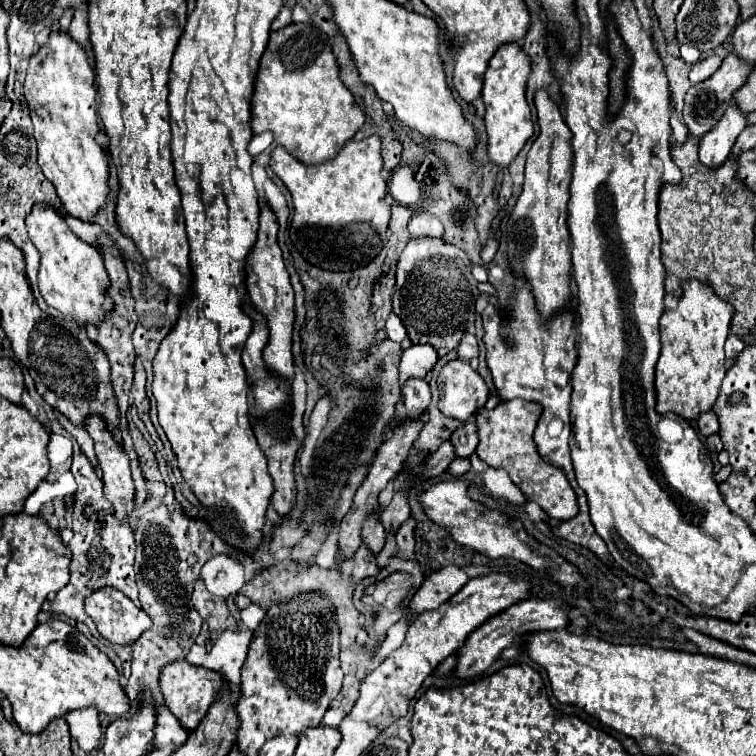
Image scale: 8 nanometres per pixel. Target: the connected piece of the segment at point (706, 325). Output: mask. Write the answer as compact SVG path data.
M688 279L682 283L684 295L680 297L678 309L666 311L660 319L660 341L662 351L656 363L656 411L660 415L672 411L686 421L698 419L698 415L712 409L720 383L726 375L724 367L724 341L730 331L730 319L734 307L720 299L712 287Z

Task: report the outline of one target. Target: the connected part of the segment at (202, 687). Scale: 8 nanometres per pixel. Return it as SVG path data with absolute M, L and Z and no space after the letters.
M174 661L162 669L160 687L162 687L162 695L164 695L164 701L166 701L166 707L170 709L170 713L182 723L182 727L186 731L194 731L198 727L200 719L206 715L208 707L214 703L218 689L222 687L222 677L216 671L196 667L186 661Z

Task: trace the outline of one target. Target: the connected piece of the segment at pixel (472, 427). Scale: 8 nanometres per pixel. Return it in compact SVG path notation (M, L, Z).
M468 421L464 423L460 429L454 431L452 435L452 445L454 445L454 453L456 457L470 457L478 445L478 437L476 437L476 423Z

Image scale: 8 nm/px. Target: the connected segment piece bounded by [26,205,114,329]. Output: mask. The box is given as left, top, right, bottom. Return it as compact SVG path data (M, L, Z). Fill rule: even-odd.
M36 205L26 217L26 227L32 243L42 255L38 289L44 301L58 309L62 315L68 315L80 329L94 325L98 327L106 315L114 309L114 301L108 297L110 279L102 263L102 255L94 245L80 241L68 227L66 219L60 217L48 205Z

